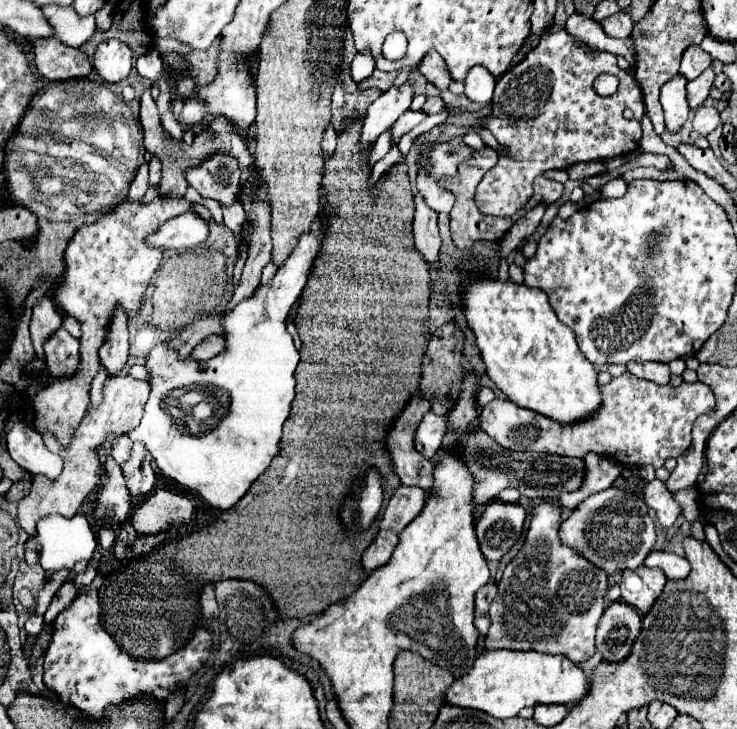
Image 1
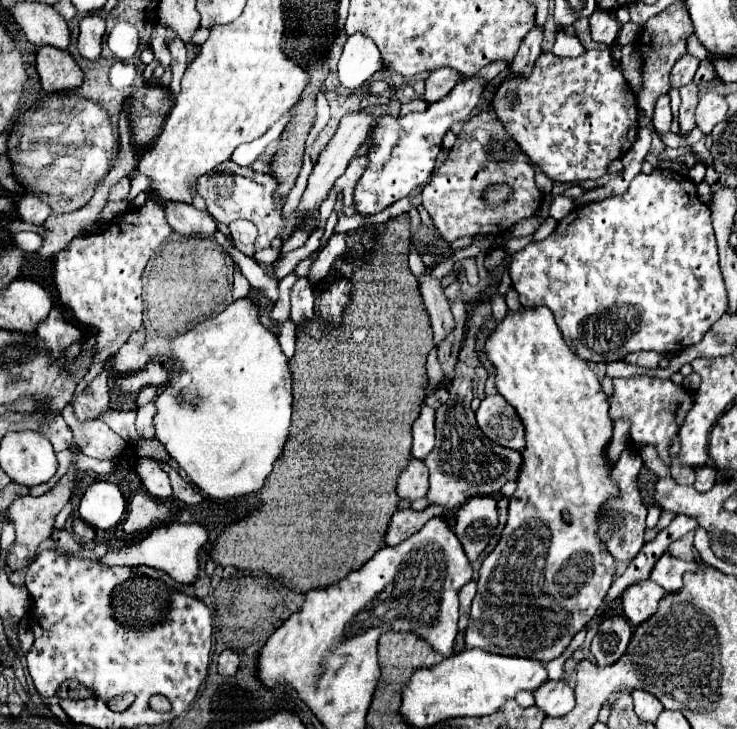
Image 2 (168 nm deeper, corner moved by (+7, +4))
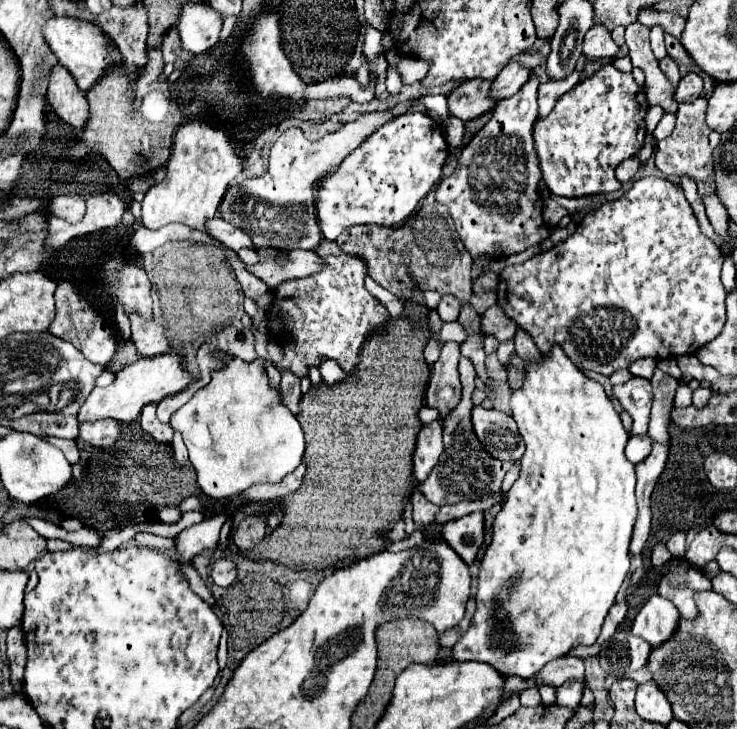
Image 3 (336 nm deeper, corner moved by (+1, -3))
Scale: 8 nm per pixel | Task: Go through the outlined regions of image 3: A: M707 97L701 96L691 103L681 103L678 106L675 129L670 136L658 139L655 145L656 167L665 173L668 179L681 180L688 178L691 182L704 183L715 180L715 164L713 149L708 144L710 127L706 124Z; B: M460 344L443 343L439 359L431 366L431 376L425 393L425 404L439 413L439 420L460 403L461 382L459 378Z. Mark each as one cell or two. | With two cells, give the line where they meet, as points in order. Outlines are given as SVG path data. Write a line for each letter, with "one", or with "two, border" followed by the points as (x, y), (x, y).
A: one
B: one

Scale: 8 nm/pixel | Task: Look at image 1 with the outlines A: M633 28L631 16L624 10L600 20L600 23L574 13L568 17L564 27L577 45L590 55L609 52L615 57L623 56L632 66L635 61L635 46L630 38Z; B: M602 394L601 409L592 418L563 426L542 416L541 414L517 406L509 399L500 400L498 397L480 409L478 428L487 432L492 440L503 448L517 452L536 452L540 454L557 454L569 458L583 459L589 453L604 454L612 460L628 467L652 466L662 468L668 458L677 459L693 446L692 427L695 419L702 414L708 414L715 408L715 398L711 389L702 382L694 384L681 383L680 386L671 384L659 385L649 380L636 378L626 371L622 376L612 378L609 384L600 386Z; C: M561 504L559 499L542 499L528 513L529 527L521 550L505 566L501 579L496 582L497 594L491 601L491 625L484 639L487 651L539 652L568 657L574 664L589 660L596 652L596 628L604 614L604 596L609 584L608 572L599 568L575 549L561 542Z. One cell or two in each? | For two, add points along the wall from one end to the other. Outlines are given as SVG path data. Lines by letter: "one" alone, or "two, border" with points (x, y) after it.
A: two, border (600, 23), (600, 28), (613, 38), (629, 37)
B: one
C: one

